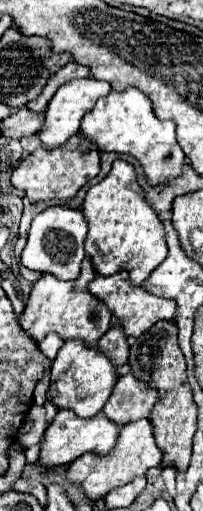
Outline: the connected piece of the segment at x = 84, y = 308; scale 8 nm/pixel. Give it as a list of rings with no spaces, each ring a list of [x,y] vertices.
[[[84,258],[82,272],[74,282],[62,282],[52,274],[44,274],[30,292],[26,308],[20,316],[20,326],[36,342],[44,340],[50,332],[56,332],[62,340],[82,340],[84,346],[96,346],[98,340],[108,332],[112,316],[110,310],[104,308],[104,304],[100,304],[100,300],[96,300],[96,296],[92,296],[86,288],[90,280],[94,280],[94,276],[96,272],[90,264],[90,258]]]

